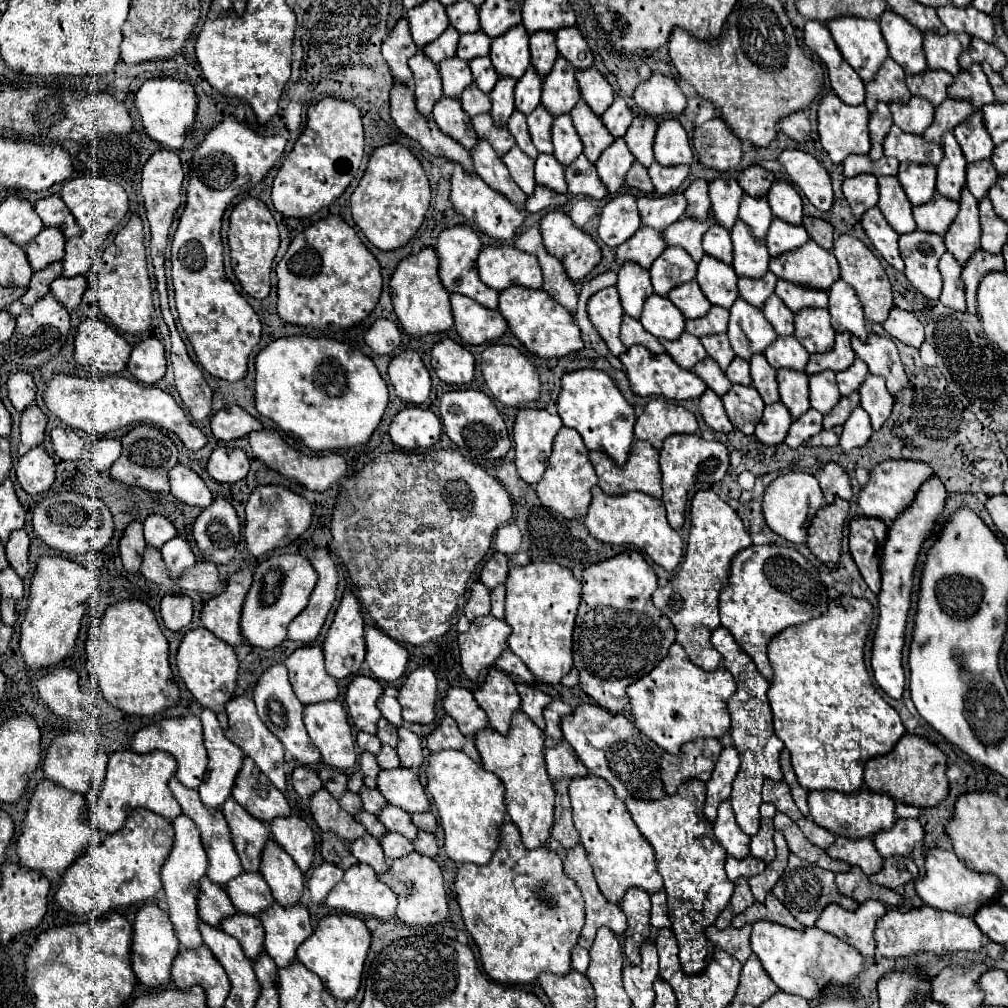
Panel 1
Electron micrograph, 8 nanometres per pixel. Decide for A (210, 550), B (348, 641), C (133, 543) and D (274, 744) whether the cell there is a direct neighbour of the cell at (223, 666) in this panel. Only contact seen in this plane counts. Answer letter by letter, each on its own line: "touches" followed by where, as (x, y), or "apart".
A: apart
B: apart
C: apart
D: touches (226, 713)

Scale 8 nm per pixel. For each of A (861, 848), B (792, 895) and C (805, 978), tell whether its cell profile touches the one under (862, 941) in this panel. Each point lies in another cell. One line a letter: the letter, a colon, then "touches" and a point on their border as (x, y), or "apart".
A: apart
B: touches (836, 904)
C: touches (840, 939)

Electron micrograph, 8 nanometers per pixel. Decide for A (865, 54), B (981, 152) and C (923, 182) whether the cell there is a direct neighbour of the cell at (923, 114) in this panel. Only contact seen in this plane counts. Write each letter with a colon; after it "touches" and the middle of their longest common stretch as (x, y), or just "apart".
A: apart
B: apart
C: apart

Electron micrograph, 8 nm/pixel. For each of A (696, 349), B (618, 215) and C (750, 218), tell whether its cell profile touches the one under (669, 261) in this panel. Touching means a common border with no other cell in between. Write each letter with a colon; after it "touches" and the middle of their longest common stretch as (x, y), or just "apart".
A: apart
B: apart
C: apart

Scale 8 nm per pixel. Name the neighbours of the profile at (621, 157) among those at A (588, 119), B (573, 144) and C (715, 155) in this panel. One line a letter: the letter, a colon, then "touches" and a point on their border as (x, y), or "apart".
A: touches (604, 149)
B: apart
C: apart

